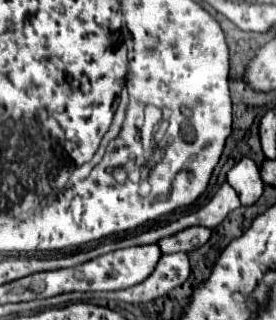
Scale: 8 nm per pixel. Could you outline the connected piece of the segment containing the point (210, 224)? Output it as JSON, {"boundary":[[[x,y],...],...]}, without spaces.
{"boundary":[[[225,182],[219,192],[209,200],[209,204],[205,204],[199,210],[199,216],[187,216],[187,228],[189,226],[205,226],[205,228],[215,228],[219,226],[225,216],[229,212],[233,212],[235,208],[239,208],[241,202],[235,194],[235,190]]]}

